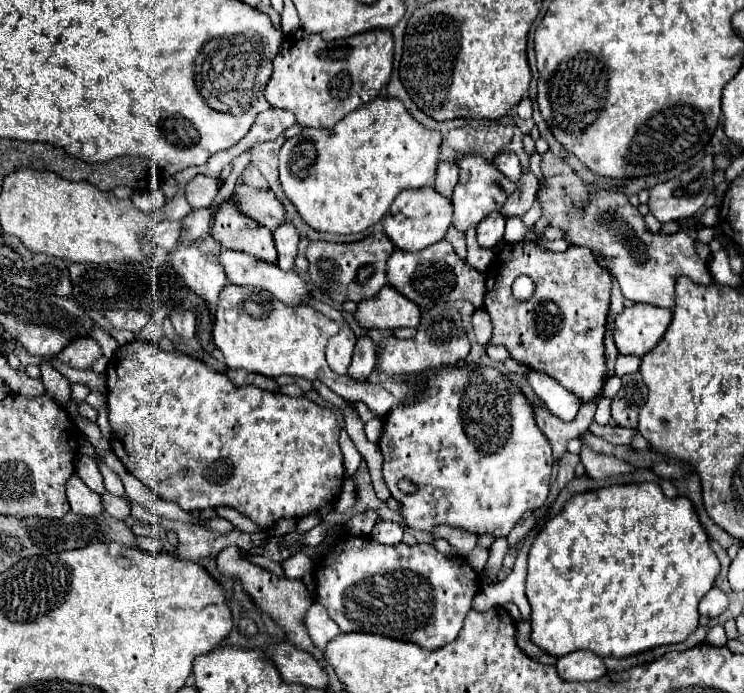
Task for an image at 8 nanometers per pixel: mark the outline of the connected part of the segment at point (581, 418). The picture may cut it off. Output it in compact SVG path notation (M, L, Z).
M600 390L600 394L598 394L594 400L584 402L584 404L580 406L580 412L578 412L576 420L572 420L572 422L560 420L560 418L554 416L544 404L534 410L534 412L536 412L538 428L540 428L540 430L546 434L546 438L550 440L556 458L560 458L560 456L566 452L566 444L568 444L570 438L578 438L582 432L586 432L588 424L594 420L594 412L596 412L596 406L598 406L598 400L600 400L600 398L602 398L602 390Z

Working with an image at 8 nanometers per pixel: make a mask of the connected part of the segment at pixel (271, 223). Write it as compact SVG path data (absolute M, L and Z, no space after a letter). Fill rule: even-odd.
M236 184L234 194L230 198L238 212L246 214L248 218L256 220L260 226L274 230L276 226L284 224L284 208L276 200L274 192L268 188L252 188L246 184Z

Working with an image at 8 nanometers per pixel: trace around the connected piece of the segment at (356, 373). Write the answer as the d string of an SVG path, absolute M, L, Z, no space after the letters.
M358 338L354 356L352 356L352 364L348 368L348 376L354 380L368 380L368 376L372 374L374 366L376 366L376 346L370 338Z

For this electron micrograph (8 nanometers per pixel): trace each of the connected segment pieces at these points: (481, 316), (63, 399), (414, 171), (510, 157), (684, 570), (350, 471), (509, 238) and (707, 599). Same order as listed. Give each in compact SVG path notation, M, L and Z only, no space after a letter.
M478 308L474 312L472 326L474 326L474 332L476 332L478 344L488 344L488 340L492 338L492 320L490 320L490 316L484 308Z
M44 360L40 364L40 368L42 368L42 382L44 382L44 388L46 388L46 394L50 394L52 398L56 398L56 402L60 406L68 404L72 400L70 382L58 370L54 370L48 360Z
M374 98L342 118L332 130L304 128L302 134L288 138L280 148L280 186L310 228L332 234L358 234L380 222L402 190L424 188L434 182L440 142L442 136L416 122L400 100Z
M504 150L504 152L496 154L496 158L492 160L492 164L494 164L502 174L506 174L506 178L510 178L510 180L514 180L514 182L516 182L516 180L520 180L522 166L520 166L518 156L516 156L514 152Z
M630 484L630 486L610 486L610 488L600 488L594 492L582 492L572 496L564 510L550 518L540 532L540 536L534 540L532 550L528 554L528 576L526 576L526 598L532 608L530 614L530 638L536 646L540 646L544 652L550 656L566 656L576 650L592 650L596 656L614 656L614 658L626 658L650 648L658 648L664 644L678 644L684 642L696 628L698 628L698 602L700 598L714 586L716 576L720 574L720 562L716 554L708 546L708 536L704 528L698 522L698 516L692 508L692 502L684 496L680 498L666 498L660 490L658 484Z
M346 430L340 432L340 450L342 450L342 456L344 456L344 474L354 476L360 462L362 462L362 456L360 456L358 448L354 446L354 442L350 440L350 436L346 434Z
M508 218L506 220L504 240L506 242L522 242L524 236L526 236L526 232L528 232L528 226L524 226L520 218Z
M712 588L700 602L700 614L708 618L718 618L728 608L728 596L720 588Z

